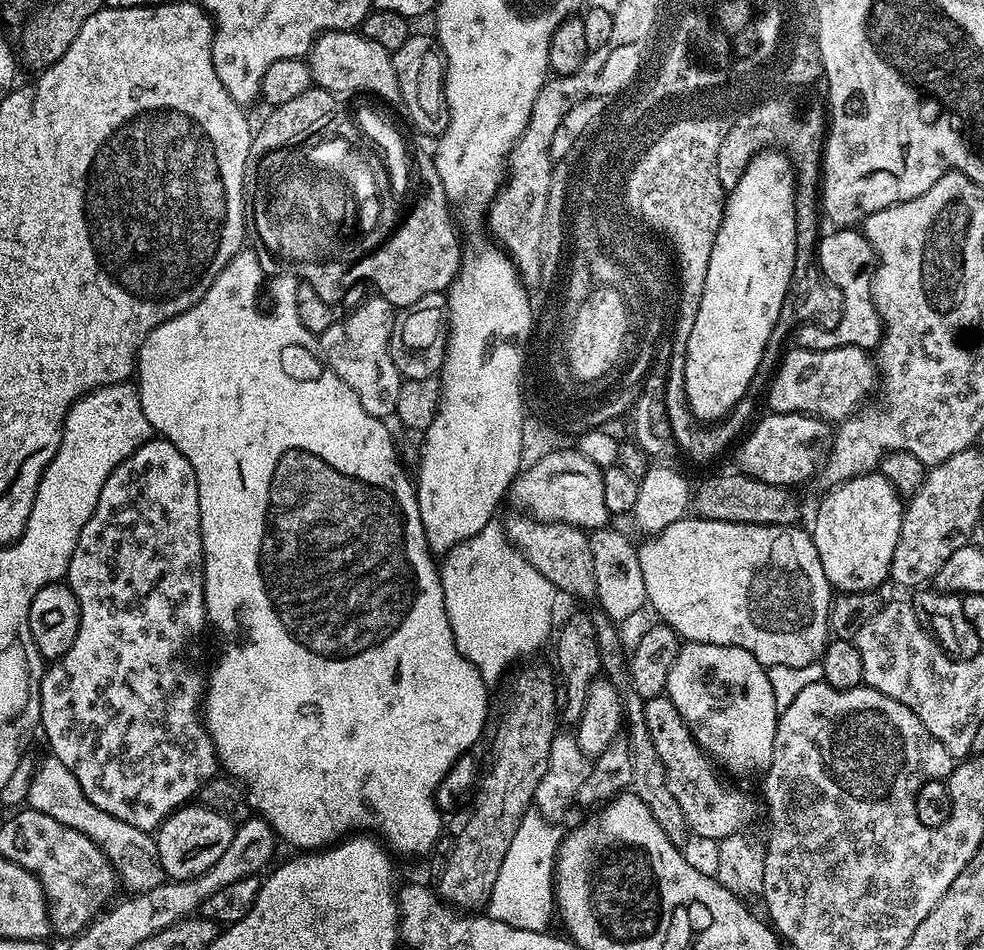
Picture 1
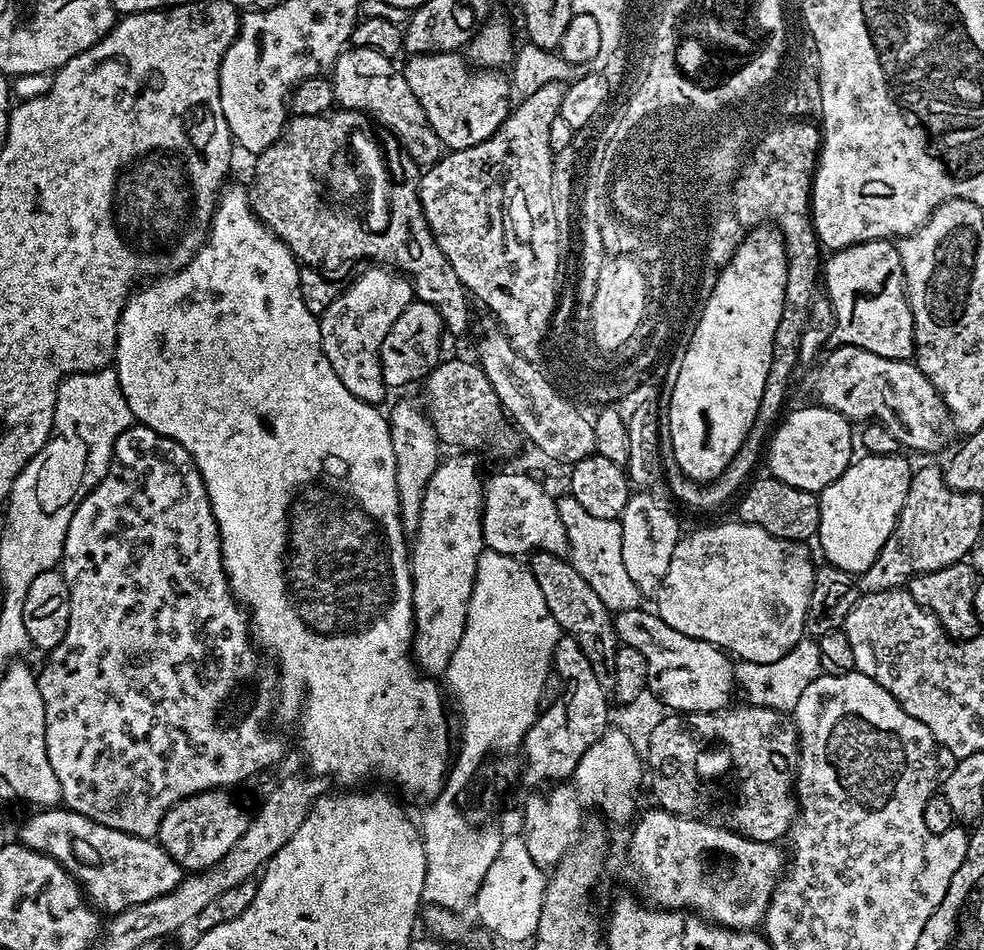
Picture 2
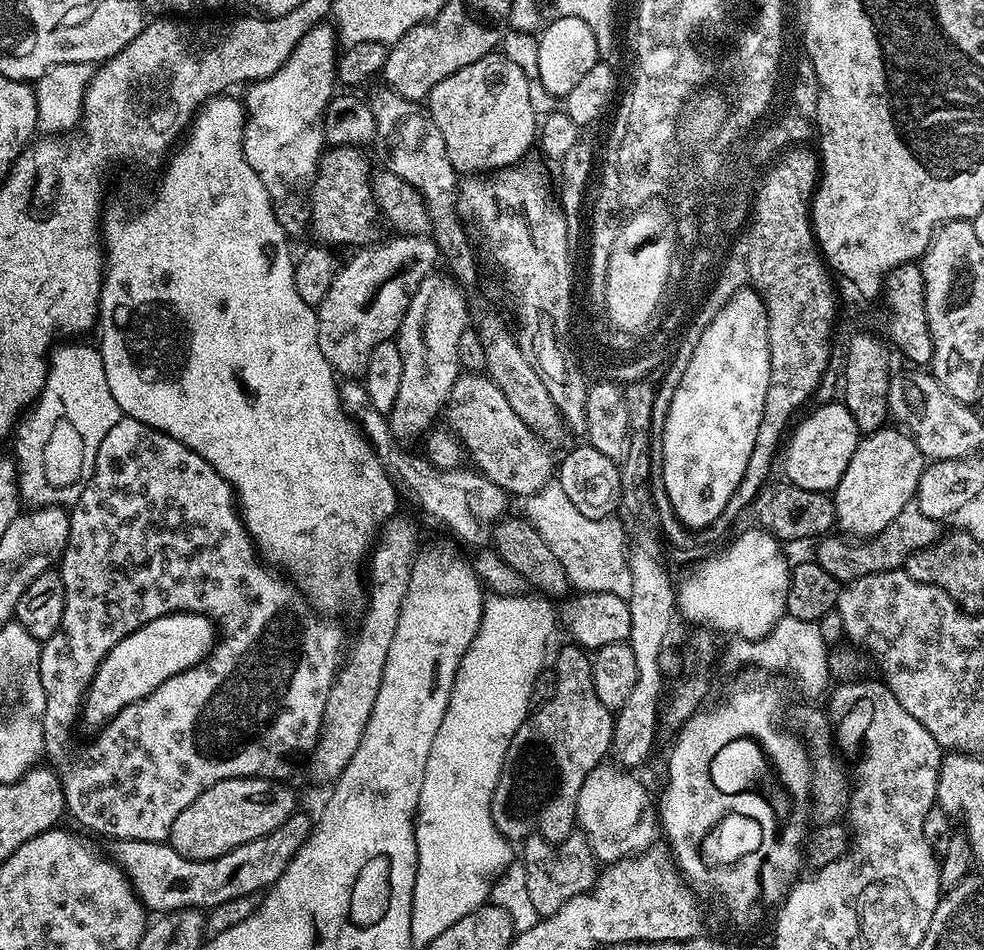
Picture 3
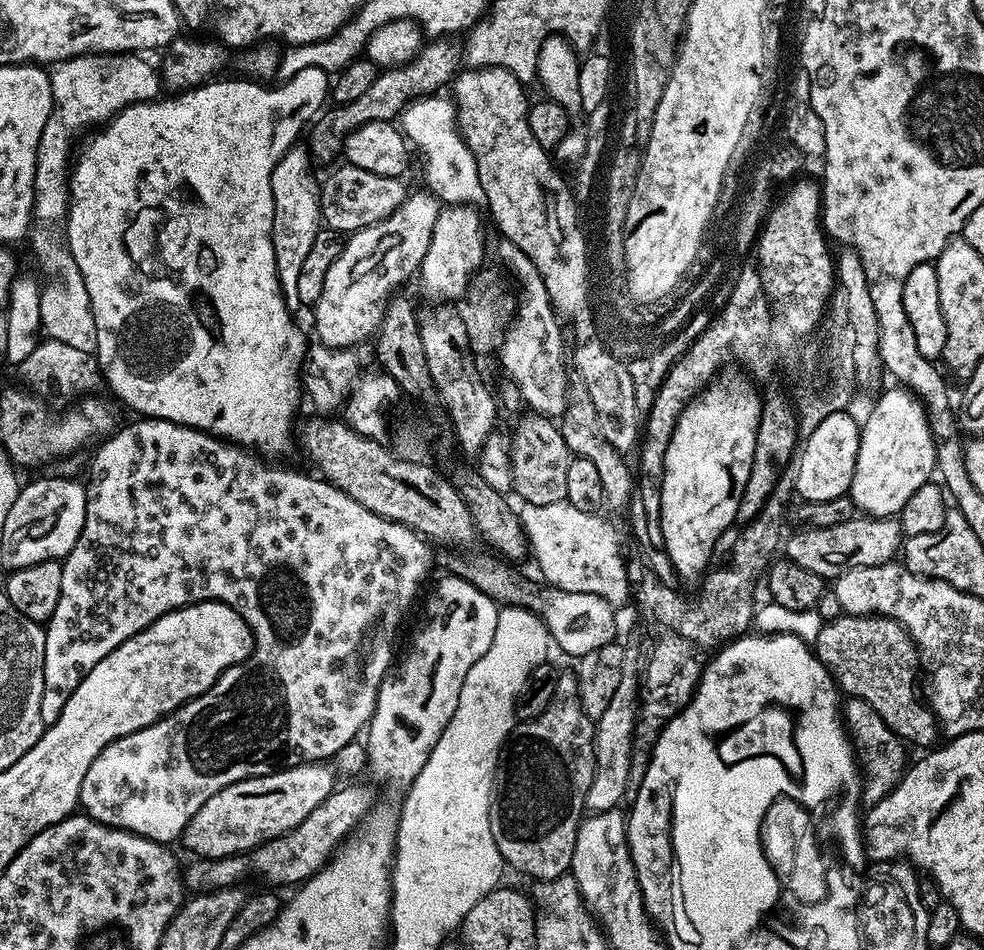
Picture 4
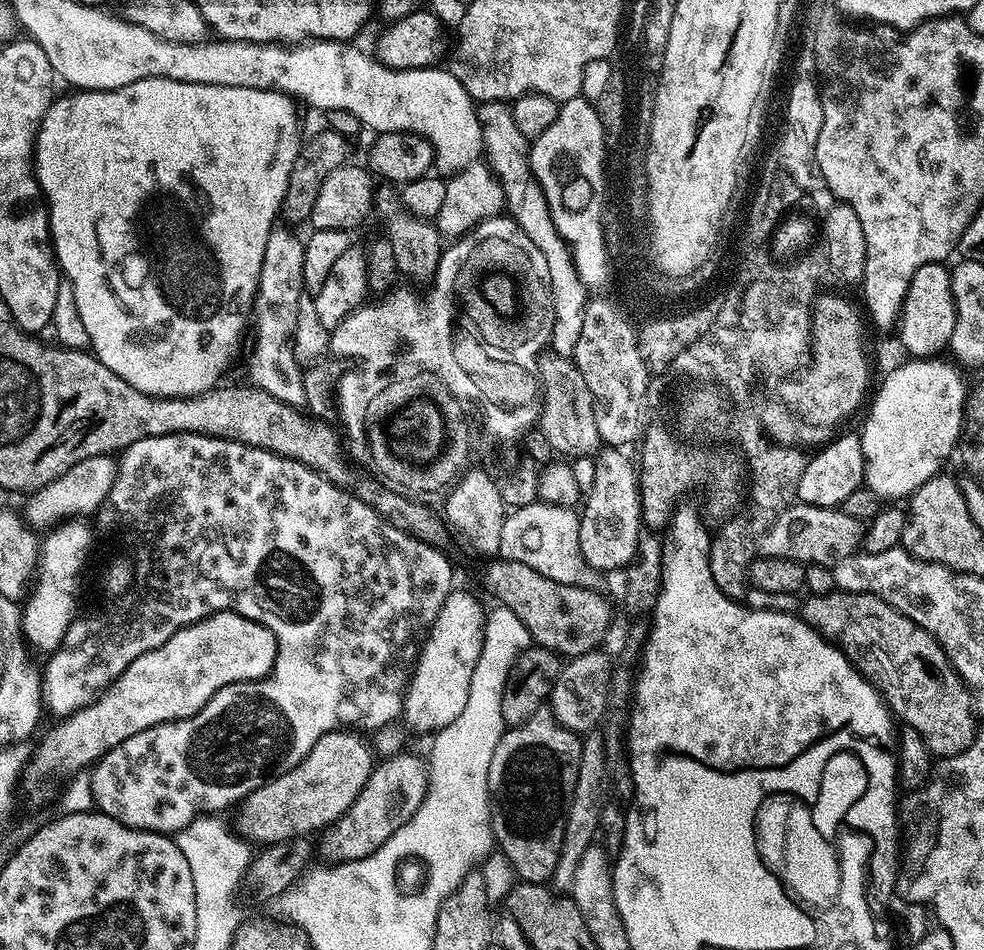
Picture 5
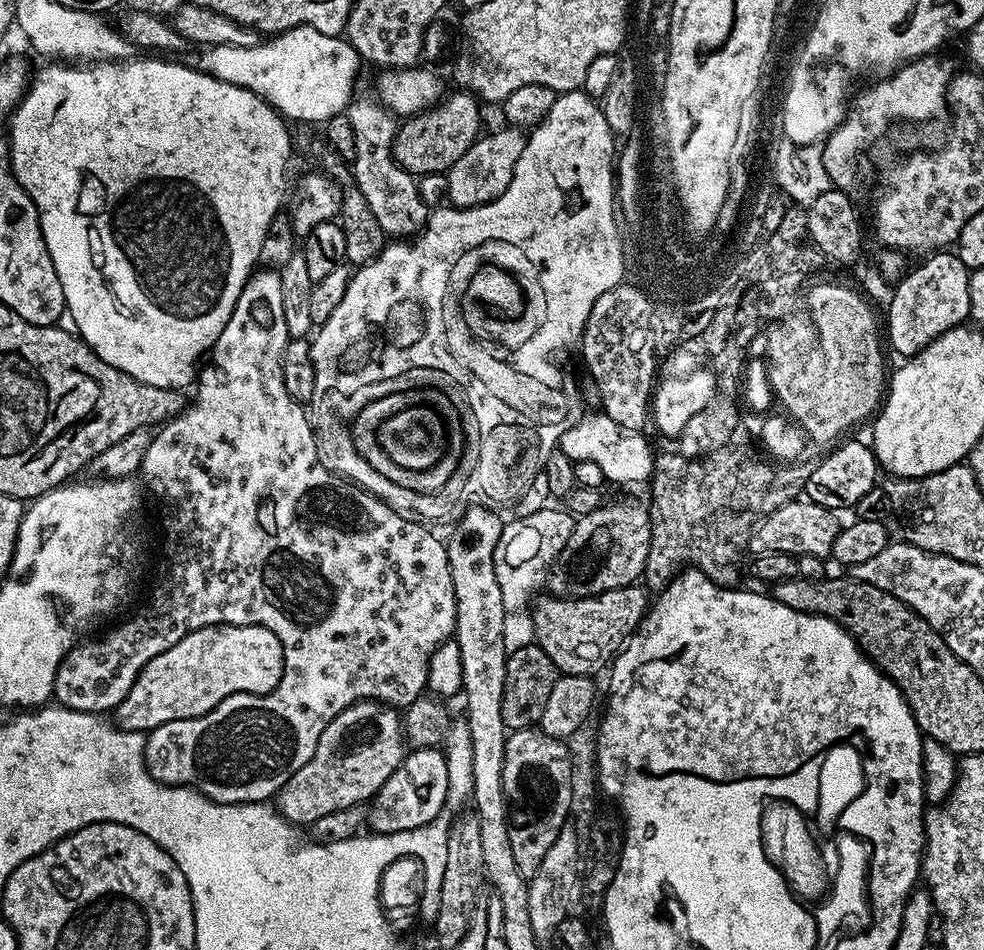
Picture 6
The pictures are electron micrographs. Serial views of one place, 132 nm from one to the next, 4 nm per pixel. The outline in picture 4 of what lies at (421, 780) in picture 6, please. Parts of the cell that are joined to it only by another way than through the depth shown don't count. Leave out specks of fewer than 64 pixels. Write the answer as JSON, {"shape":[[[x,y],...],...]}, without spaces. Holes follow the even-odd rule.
{"shape":[[[348,782],[343,786],[337,787],[326,798],[326,802],[322,802],[322,806],[316,807],[302,822],[298,822],[298,826],[294,826],[294,830],[290,830],[286,834],[282,834],[278,838],[268,840],[264,844],[259,844],[247,854],[238,856],[227,856],[226,858],[218,858],[217,860],[201,859],[199,862],[192,862],[189,868],[185,867],[182,872],[182,880],[189,889],[192,890],[215,890],[217,888],[235,888],[241,883],[240,879],[252,871],[256,876],[264,876],[265,885],[276,886],[272,884],[292,884],[291,886],[299,886],[308,880],[315,872],[323,868],[332,858],[332,853],[360,827],[362,821],[373,811],[372,792],[364,784],[354,784],[358,782]]]}

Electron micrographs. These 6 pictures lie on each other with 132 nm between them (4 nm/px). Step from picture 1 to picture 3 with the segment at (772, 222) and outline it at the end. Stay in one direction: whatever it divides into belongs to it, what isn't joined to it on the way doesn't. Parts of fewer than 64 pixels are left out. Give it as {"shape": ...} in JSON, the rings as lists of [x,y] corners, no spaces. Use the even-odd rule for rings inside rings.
{"shape":[[[745,286],[737,290],[692,344],[693,353],[678,388],[670,402],[662,434],[662,458],[664,459],[665,492],[676,518],[689,530],[699,530],[712,522],[730,502],[742,474],[746,474],[746,462],[750,462],[750,450],[754,450],[754,438],[758,438],[758,422],[762,422],[762,410],[766,406],[766,390],[770,390],[770,350],[768,349],[768,315],[760,293]]]}

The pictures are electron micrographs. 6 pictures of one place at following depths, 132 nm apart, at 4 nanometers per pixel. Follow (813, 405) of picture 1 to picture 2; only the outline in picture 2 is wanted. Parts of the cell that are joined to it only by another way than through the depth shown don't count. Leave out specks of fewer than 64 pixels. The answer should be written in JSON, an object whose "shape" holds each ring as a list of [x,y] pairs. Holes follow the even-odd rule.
{"shape":[[[845,344],[833,347],[833,352],[828,357],[821,359],[808,373],[808,380],[812,383],[812,396],[817,405],[829,408],[838,414],[842,414],[851,422],[872,422],[884,424],[890,434],[905,449],[913,448],[916,452],[936,452],[944,444],[944,427],[950,424],[948,408],[942,402],[938,390],[922,374],[922,370],[916,367],[912,360],[895,360],[894,358],[882,358],[882,354],[870,354],[870,350],[862,350],[858,346],[846,346]]]}

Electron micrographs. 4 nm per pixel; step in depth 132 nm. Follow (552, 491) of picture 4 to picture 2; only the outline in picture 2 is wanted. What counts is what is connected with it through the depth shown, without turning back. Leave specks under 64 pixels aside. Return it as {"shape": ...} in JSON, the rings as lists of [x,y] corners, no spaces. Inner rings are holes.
{"shape":[[[441,359],[433,372],[428,373],[422,387],[428,395],[426,411],[432,420],[436,433],[445,445],[457,444],[460,450],[489,448],[496,456],[508,456],[516,448],[518,432],[510,423],[490,378],[480,369],[479,363],[472,360]]]}

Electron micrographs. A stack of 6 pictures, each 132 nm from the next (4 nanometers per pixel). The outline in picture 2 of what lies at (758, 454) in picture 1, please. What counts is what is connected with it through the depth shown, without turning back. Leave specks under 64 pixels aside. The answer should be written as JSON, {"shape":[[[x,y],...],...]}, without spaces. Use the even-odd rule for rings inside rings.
{"shape":[[[811,407],[796,408],[775,425],[766,444],[766,464],[768,460],[767,471],[786,486],[819,494],[848,469],[856,442],[853,425],[844,415],[829,408]]]}

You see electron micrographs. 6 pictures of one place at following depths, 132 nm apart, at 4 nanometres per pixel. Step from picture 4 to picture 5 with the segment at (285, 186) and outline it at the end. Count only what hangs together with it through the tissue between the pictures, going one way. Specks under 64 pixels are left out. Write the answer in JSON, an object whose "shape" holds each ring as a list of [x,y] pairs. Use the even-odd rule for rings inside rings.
{"shape":[[[273,227],[270,238],[266,238],[266,254],[256,287],[254,301],[254,332],[256,345],[252,348],[252,380],[255,387],[268,392],[287,404],[303,405],[302,365],[294,358],[292,339],[294,326],[298,322],[298,302],[305,295],[302,278],[304,240],[291,232],[291,227]]]}

